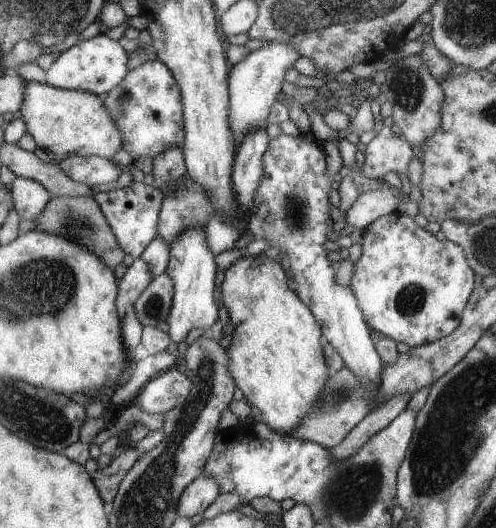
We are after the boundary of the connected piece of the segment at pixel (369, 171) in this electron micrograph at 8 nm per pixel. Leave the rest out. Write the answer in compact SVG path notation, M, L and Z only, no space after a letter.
M384 127L379 131L370 143L366 144L364 149L364 163L360 173L363 176L371 179L382 179L389 172L395 172L397 176L404 173L407 174L407 168L414 157L412 145L408 140L405 140L396 129Z

